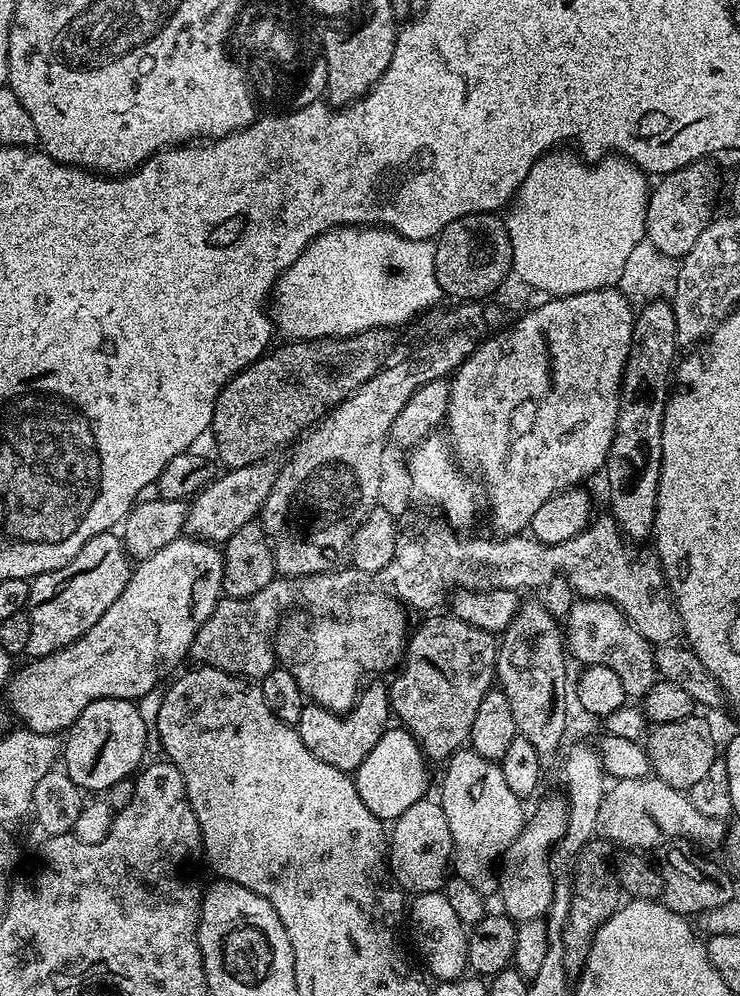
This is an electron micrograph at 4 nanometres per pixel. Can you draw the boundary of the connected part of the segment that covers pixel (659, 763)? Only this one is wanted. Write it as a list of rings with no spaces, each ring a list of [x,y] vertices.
[[[693,714],[678,722],[655,725],[646,736],[651,775],[672,788],[681,790],[689,790],[697,785],[709,773],[710,766],[717,756],[712,730],[713,725],[707,724],[700,714]]]

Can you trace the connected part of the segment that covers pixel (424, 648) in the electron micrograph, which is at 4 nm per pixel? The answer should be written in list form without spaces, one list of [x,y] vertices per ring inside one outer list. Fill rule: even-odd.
[[[440,614],[429,615],[425,624],[420,624],[417,628],[415,625],[408,638],[402,667],[390,680],[391,715],[400,719],[397,721],[419,742],[425,757],[432,762],[447,761],[452,753],[460,751],[469,743],[468,735],[474,726],[474,714],[478,714],[478,705],[497,679],[497,637],[478,626],[470,626],[470,622],[457,616],[438,615]]]

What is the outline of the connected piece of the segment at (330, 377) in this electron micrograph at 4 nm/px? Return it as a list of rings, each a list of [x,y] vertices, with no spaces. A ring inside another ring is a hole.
[[[372,328],[357,336],[327,336],[321,340],[284,342],[281,348],[272,348],[232,377],[218,394],[210,429],[210,437],[216,443],[216,456],[225,464],[223,467],[231,470],[267,461],[271,452],[286,447],[292,439],[295,441],[301,433],[311,429],[321,413],[339,404],[345,396],[351,396],[375,372],[385,367],[386,359],[380,353],[380,344],[390,343],[391,334],[387,328]]]

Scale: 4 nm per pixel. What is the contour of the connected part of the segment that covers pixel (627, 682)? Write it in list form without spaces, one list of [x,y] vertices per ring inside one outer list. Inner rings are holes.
[[[577,599],[566,618],[567,624],[566,648],[573,661],[581,660],[579,663],[584,666],[610,666],[622,681],[622,690],[628,698],[643,698],[655,686],[658,673],[653,645],[609,600]]]

